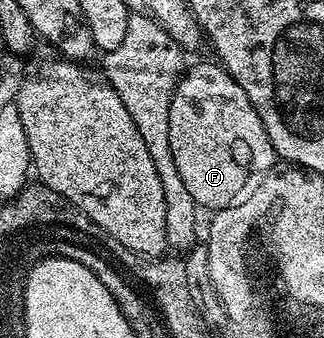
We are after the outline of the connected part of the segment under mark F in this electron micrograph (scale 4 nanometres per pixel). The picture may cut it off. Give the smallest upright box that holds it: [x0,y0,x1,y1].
[168,61,275,213]

